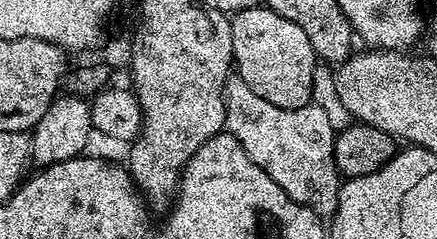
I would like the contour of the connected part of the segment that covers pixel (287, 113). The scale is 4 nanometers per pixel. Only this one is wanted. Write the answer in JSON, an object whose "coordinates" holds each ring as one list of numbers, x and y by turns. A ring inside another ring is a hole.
{"coordinates":[[229,75,224,87,227,135,240,143,250,154,254,166,262,166,294,202,314,210,321,218,330,218,338,206,342,177,334,162,334,142,337,131,332,129,326,113,316,104,301,108,279,108,266,98,258,98,238,75]]}

